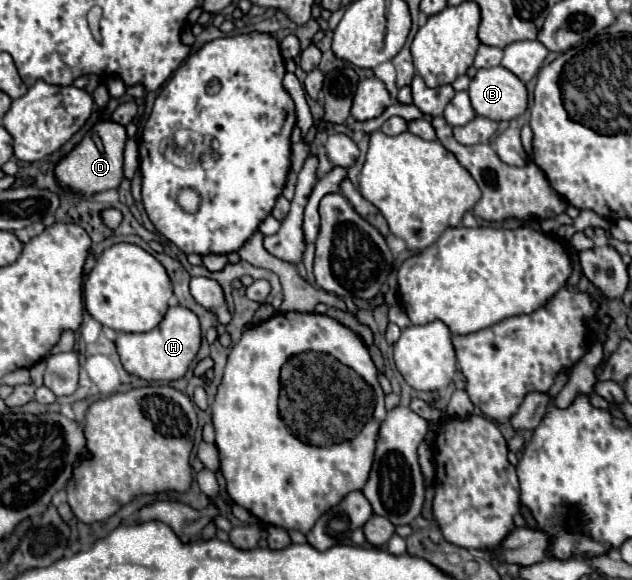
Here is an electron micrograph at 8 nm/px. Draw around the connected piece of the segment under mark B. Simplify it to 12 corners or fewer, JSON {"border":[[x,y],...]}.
{"border":[[503,66],[471,80],[473,110],[495,122],[527,110],[525,84]]}

